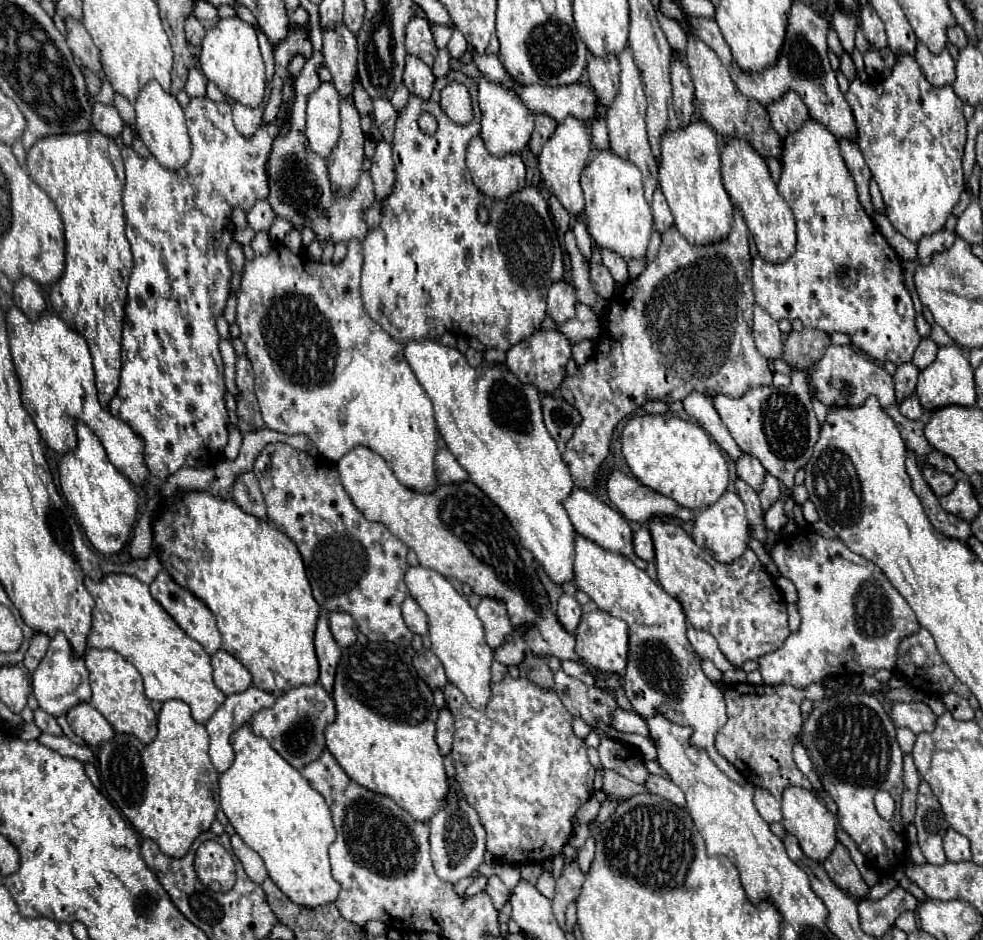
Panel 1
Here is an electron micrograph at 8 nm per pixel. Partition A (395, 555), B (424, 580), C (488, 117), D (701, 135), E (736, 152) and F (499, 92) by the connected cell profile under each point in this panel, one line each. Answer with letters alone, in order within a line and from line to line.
A
B
C F
D
E

